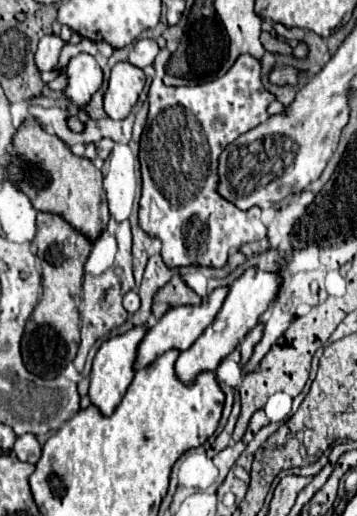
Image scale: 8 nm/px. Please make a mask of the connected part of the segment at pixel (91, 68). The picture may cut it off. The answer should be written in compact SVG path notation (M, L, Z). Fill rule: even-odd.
M80 53L70 59L68 69L66 69L66 77L68 77L68 83L66 83L64 95L70 101L66 123L72 133L82 133L84 121L88 119L84 107L90 103L92 95L102 87L104 75L92 55ZM80 115L84 115L84 117L80 117Z

